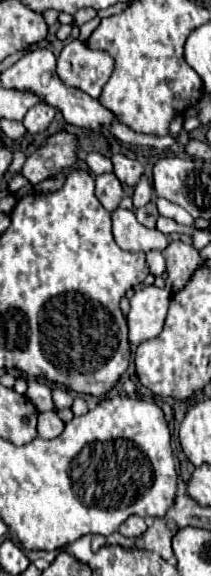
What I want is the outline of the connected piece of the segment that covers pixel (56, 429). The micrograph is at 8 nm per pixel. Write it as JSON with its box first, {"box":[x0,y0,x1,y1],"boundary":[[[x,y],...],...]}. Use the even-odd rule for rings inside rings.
{"box":[38,412,64,440],"boundary":[[[42,412],[38,416],[38,436],[44,440],[52,440],[60,436],[64,430],[64,422],[56,416],[56,412]]]}

